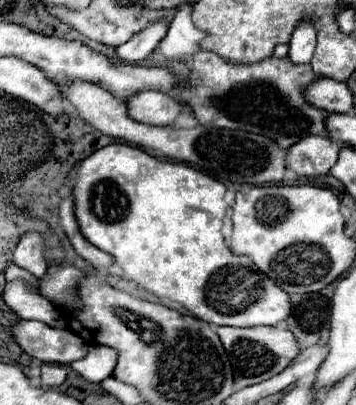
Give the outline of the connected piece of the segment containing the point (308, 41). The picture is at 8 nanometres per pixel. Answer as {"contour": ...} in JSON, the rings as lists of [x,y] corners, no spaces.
{"contour":[[[303,21],[303,23],[297,25],[297,29],[295,29],[293,37],[291,37],[287,57],[295,65],[309,63],[311,57],[313,57],[313,51],[315,51],[315,29],[307,21]]]}

